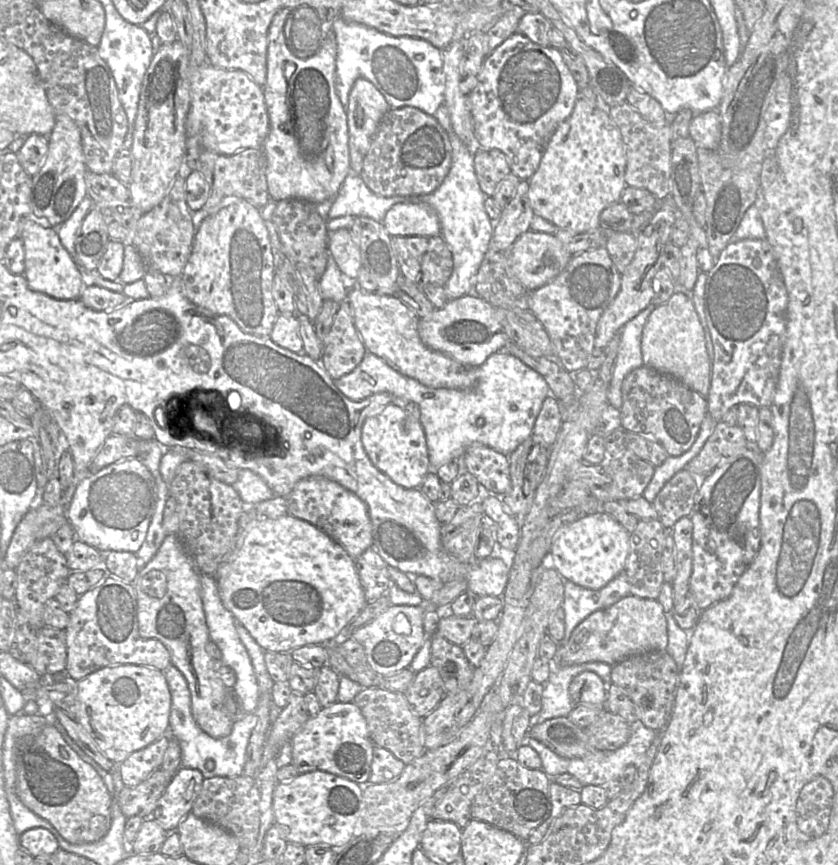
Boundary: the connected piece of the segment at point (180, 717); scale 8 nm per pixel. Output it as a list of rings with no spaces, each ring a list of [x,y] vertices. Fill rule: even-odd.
[[[172,664],[164,671],[171,694],[171,709],[169,717],[169,735],[175,738],[181,748],[182,766],[198,769],[205,779],[221,777],[237,777],[243,775],[246,763],[246,751],[250,736],[257,724],[255,712],[243,714],[234,724],[229,736],[215,739],[205,733],[195,722],[191,711],[191,695],[188,684],[182,673]],[[212,759],[215,762],[213,770],[207,770],[205,763]]]

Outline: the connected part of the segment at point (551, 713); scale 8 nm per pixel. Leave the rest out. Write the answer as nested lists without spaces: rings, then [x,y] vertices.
[[[555,658],[552,661],[552,671],[549,678],[544,684],[543,696],[542,696],[542,708],[539,713],[531,717],[531,725],[540,724],[546,720],[567,716],[576,706],[572,701],[569,694],[569,686],[575,676],[584,671],[593,671],[601,677],[606,684],[611,683],[611,670],[612,666],[604,662],[587,662],[578,665],[563,666],[560,665],[558,659]]]

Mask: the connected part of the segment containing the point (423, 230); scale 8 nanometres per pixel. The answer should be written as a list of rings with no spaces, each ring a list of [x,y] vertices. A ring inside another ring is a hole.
[[[426,203],[395,204],[387,211],[382,224],[392,237],[441,235],[439,217]]]

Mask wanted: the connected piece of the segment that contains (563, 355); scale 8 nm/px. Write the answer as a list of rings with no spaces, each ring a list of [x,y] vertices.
[[[606,247],[588,250],[571,257],[564,270],[554,279],[531,291],[529,310],[544,326],[563,367],[573,376],[585,369],[595,348],[598,321],[620,290],[621,273],[617,270]]]

